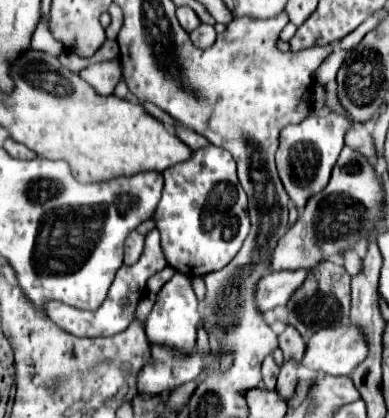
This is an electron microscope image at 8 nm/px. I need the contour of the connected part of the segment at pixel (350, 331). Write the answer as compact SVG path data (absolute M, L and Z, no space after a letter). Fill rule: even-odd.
M360 326L322 328L308 340L306 356L302 360L314 372L332 376L348 376L368 356L368 340Z

